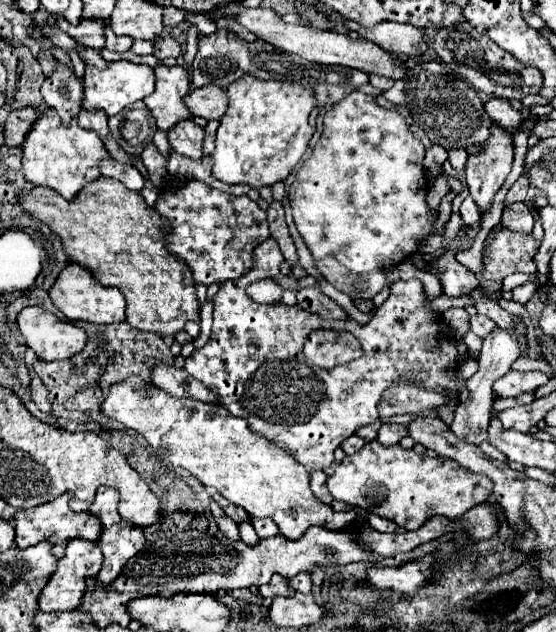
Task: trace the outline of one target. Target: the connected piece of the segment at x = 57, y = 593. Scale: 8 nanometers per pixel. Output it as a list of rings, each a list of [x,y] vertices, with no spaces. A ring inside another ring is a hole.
[[[69,539],[65,545],[65,557],[59,559],[55,573],[45,583],[39,595],[39,611],[71,611],[81,603],[81,595],[85,593],[85,577],[97,575],[101,569],[101,549],[95,541]]]

